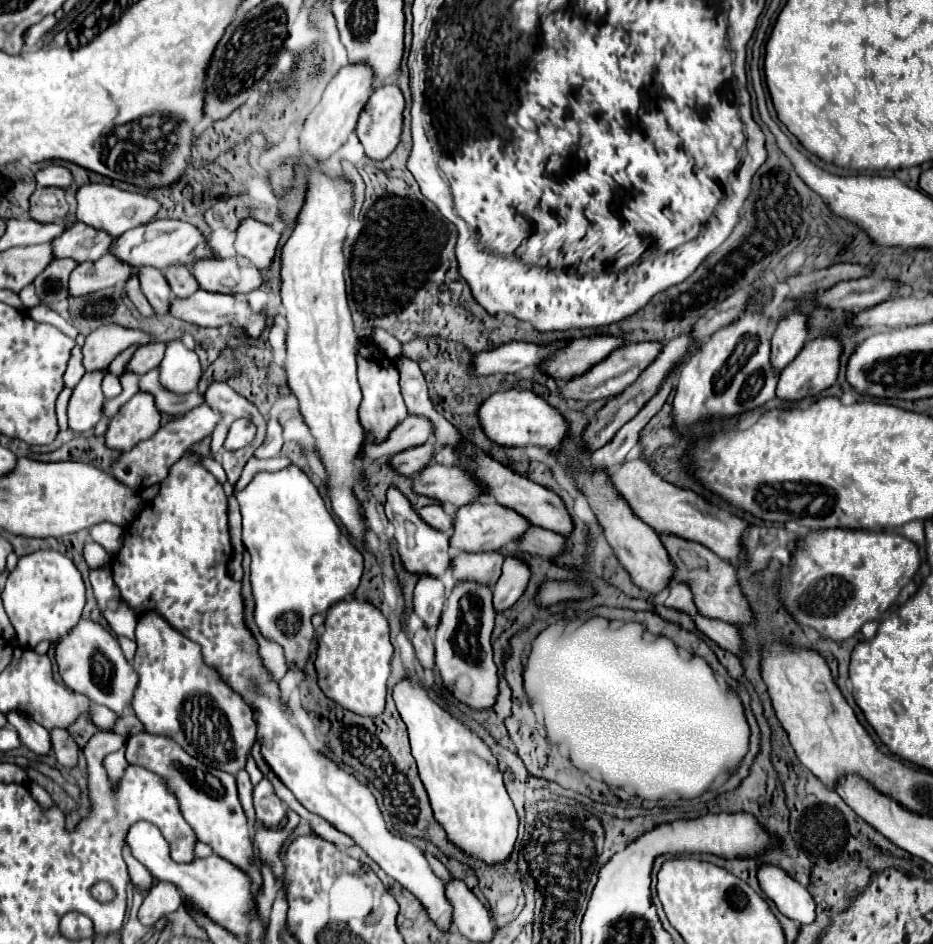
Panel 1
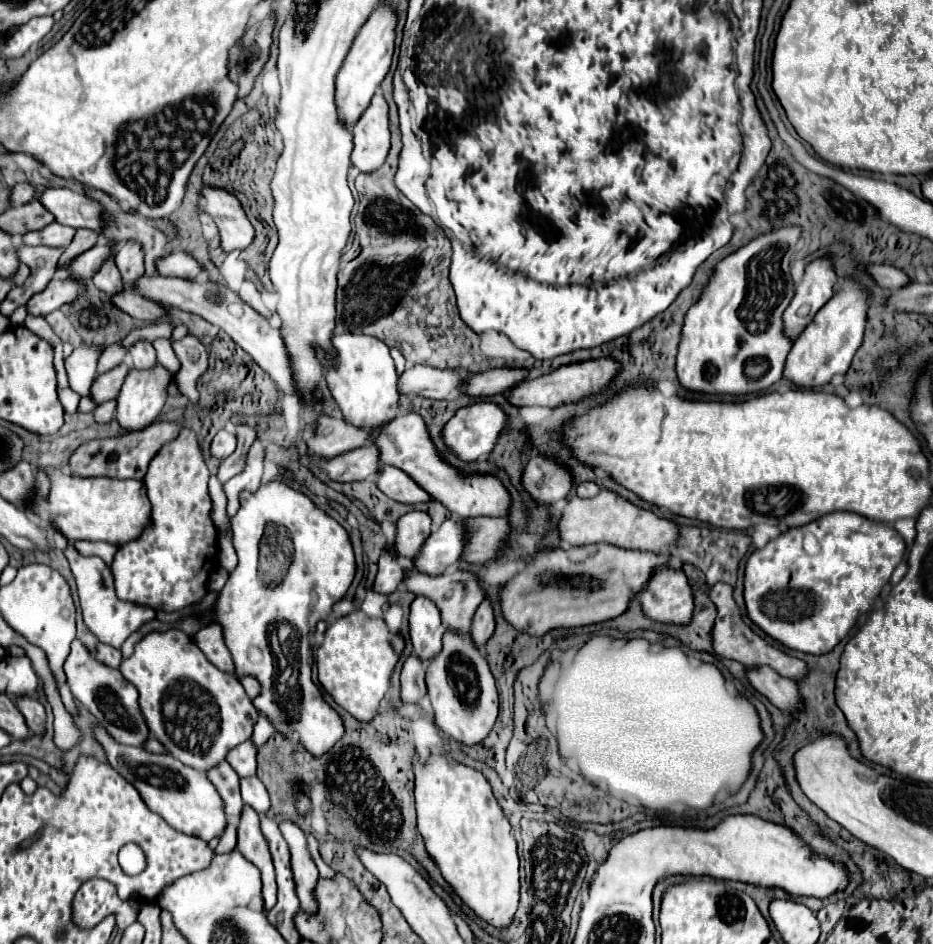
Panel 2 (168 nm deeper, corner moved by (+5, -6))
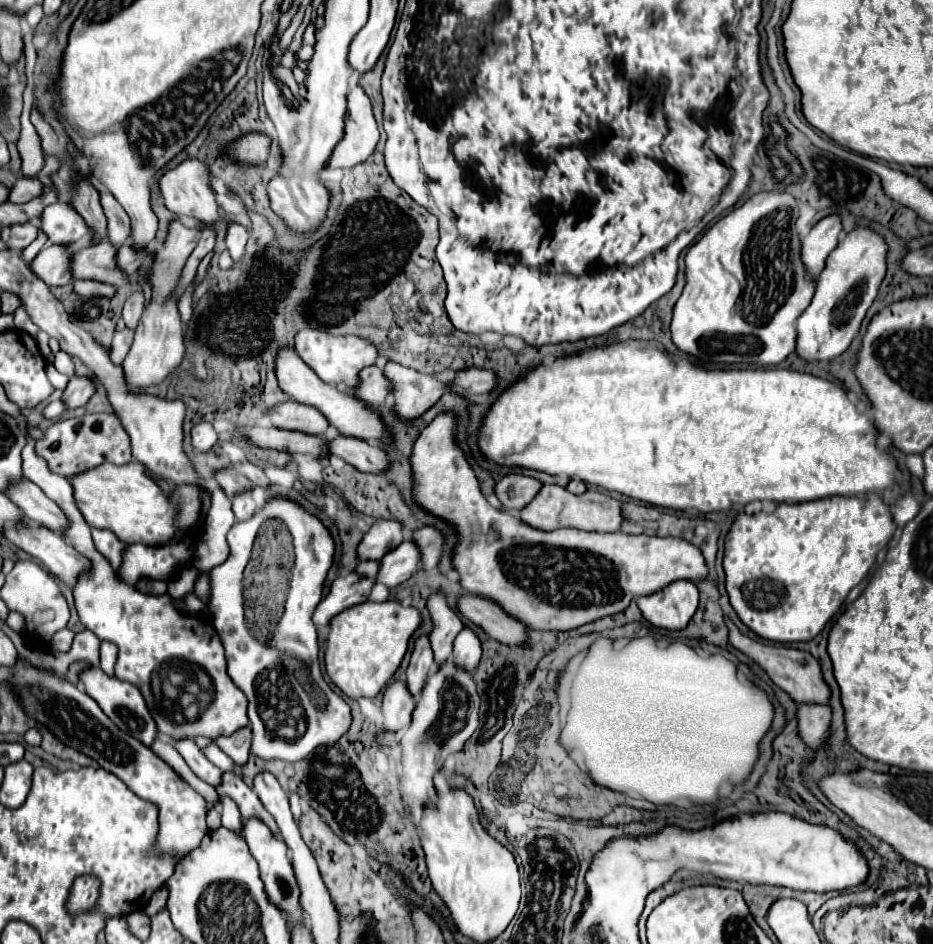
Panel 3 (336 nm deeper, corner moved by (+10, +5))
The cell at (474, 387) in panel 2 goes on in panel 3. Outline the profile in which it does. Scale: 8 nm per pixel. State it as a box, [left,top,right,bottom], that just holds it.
[384,361,448,421]

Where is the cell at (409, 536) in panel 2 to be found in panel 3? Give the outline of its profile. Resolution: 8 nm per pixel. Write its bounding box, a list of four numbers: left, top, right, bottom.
[356,521,402,561]

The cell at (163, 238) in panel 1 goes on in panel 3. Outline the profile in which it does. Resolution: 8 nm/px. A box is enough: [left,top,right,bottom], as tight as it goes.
[30,245,70,287]

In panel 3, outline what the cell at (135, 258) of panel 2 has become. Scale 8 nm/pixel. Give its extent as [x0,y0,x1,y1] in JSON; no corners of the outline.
[98,183,130,247]

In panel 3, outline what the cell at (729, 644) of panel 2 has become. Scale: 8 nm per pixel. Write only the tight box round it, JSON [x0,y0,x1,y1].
[726,619,830,705]

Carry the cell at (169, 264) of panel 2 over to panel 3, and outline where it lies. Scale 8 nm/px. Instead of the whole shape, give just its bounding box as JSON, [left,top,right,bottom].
[116,245,154,275]

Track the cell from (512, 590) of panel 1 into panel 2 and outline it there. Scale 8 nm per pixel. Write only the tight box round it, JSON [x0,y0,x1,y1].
[471,600,495,648]

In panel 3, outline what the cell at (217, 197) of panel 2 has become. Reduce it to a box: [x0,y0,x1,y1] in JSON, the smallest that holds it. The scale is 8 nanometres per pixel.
[158,159,220,223]

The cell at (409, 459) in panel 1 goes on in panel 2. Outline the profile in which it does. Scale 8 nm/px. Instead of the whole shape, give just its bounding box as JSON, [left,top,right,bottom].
[325,446,381,482]

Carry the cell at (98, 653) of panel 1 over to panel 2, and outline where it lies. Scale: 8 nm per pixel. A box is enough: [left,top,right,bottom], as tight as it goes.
[63,640,149,746]

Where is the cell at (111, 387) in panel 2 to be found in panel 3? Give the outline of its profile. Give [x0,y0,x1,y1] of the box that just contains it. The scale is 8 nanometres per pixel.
[62,377,96,409]

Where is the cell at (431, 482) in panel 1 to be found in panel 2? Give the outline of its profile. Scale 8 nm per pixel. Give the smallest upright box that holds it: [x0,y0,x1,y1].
[377,466,433,504]

